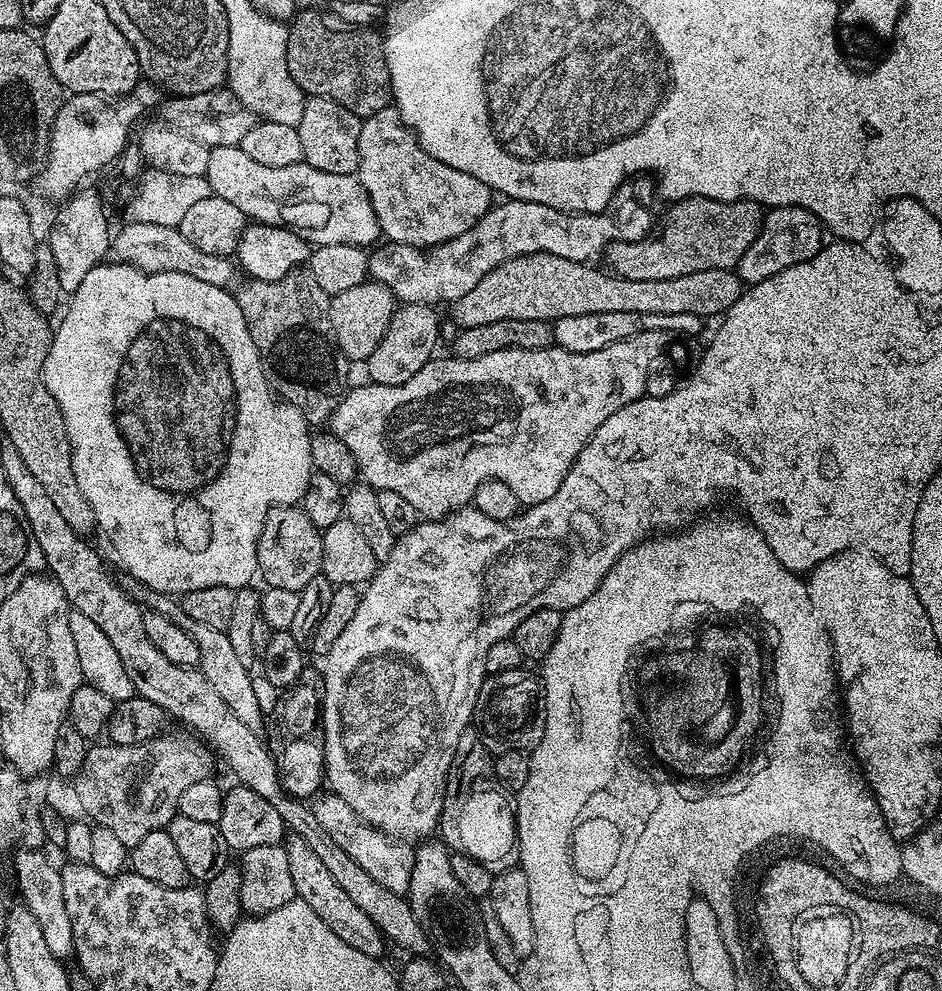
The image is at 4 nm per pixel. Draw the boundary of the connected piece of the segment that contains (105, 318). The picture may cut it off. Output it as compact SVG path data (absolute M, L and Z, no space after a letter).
M101 262L97 264L94 270L90 270L90 274L86 278L82 278L82 286L78 286L78 290L71 293L70 300L72 300L72 305L69 306L68 313L64 316L64 321L60 325L58 323L55 325L54 339L50 350L46 354L43 378L46 390L50 390L54 402L58 402L58 406L62 410L62 418L66 424L66 434L68 435L70 450L72 451L74 478L78 478L78 486L82 490L86 502L90 502L90 506L94 510L97 529L101 533L104 531L105 538L112 543L112 548L116 551L116 556L120 559L121 566L138 583L144 584L140 586L143 586L145 589L162 592L176 598L190 590L206 590L206 586L226 586L233 590L249 587L253 583L252 575L255 577L258 572L256 566L258 562L258 538L262 534L262 526L266 522L266 514L272 508L299 505L303 501L304 491L310 482L314 469L312 459L310 458L310 442L312 441L310 425L301 416L298 409L294 407L287 408L283 403L280 403L281 405L275 404L277 397L274 395L268 380L264 377L260 355L254 346L254 338L250 338L250 330L246 326L246 318L238 306L235 295L228 288L219 288L218 286L210 286L206 282L198 282L198 278L190 278L190 274L182 274L181 272L143 272L137 268L131 268L128 264Z

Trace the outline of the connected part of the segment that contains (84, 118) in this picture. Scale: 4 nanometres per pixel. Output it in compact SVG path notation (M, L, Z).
M151 82L135 84L131 92L115 98L102 96L99 92L69 95L54 118L52 137L48 140L48 158L38 177L41 190L48 196L59 198L75 193L84 182L80 180L86 179L95 168L104 168L120 156L130 141L128 131L132 123L147 108L155 109L161 100L161 89Z

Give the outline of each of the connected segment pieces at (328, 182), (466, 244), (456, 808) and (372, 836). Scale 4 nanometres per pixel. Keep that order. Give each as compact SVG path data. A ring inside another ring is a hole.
M238 146L211 149L206 175L215 195L232 200L234 206L249 213L257 212L260 215L257 217L276 218L272 216L284 215L292 220L308 220L313 245L372 246L381 239L374 206L370 206L370 198L355 175L326 174L326 170L314 170L314 166L303 162L294 166L261 166Z
M505 199L503 203L501 208L489 208L474 227L466 230L466 234L460 234L445 244L437 244L427 254L414 246L381 243L375 249L377 252L373 251L369 257L369 277L377 284L385 284L400 304L436 306L439 300L451 302L470 294L470 290L474 290L490 270L507 260L545 252L558 254L558 258L570 258L570 262L586 264L595 261L595 256L603 257L608 245L618 236L636 236L644 224L651 228L654 224L654 220L644 220L644 212L632 212L632 220L628 220L628 216L617 220L608 210L571 213L525 200Z
M475 731L464 732L454 752L439 817L438 836L453 853L482 862L493 874L517 867L514 796L497 780L494 757Z
M325 792L317 795L310 804L314 818L318 818L322 830L326 830L326 834L330 834L330 838L334 838L334 842L338 842L338 846L342 846L342 850L346 850L346 854L350 854L350 858L354 858L354 862L358 862L358 866L362 866L362 870L366 870L366 874L374 878L374 882L386 886L386 890L391 892L407 893L414 870L415 847L408 842L397 842L392 836L380 832L360 817L348 805L346 798L342 798L337 792Z

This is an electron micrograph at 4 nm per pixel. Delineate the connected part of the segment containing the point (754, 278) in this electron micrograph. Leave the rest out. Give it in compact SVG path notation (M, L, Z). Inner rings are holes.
M798 206L773 208L763 217L760 233L754 242L750 242L750 250L742 254L738 275L748 286L766 282L766 278L774 278L774 274L782 274L782 270L814 258L825 243L824 235L820 219L810 210Z

